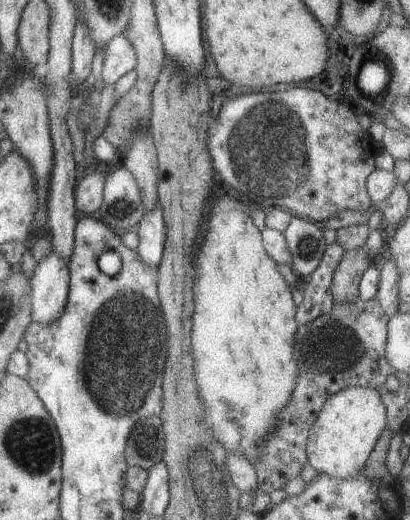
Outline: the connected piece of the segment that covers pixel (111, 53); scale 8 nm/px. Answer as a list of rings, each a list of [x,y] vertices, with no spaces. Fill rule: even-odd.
[[[125,35],[111,39],[105,53],[102,77],[106,86],[114,85],[121,77],[134,73],[136,54]]]

